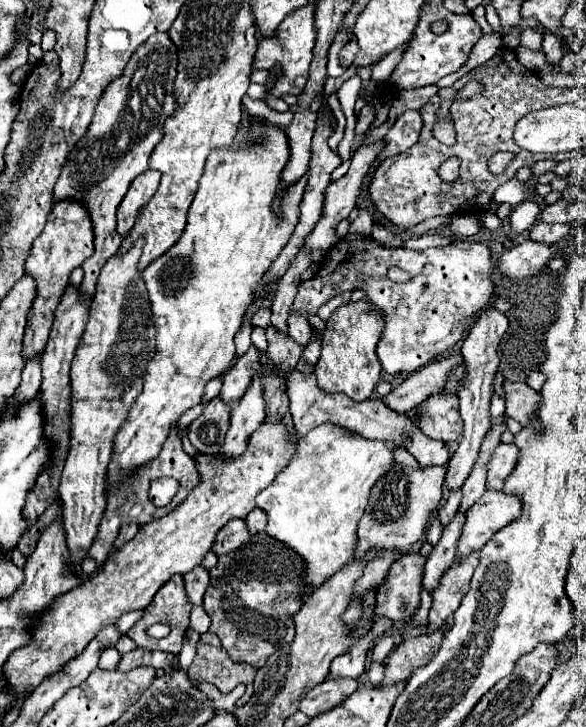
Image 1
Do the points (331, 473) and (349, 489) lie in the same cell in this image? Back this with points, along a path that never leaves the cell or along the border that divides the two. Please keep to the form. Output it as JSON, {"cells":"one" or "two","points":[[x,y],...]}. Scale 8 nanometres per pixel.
{"cells":"one","points":[[352,487]]}

